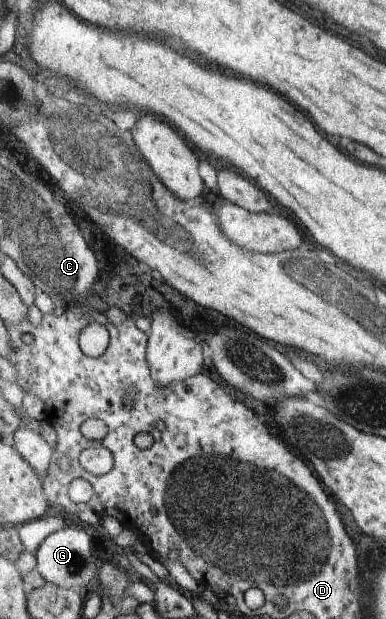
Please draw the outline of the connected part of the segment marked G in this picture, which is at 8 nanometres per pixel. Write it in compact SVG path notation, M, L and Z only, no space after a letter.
M66 526L50 534L35 553L37 568L49 583L56 584L61 588L83 589L89 582L97 578L99 567L95 564L93 556L93 540L89 532L79 530L73 526Z

